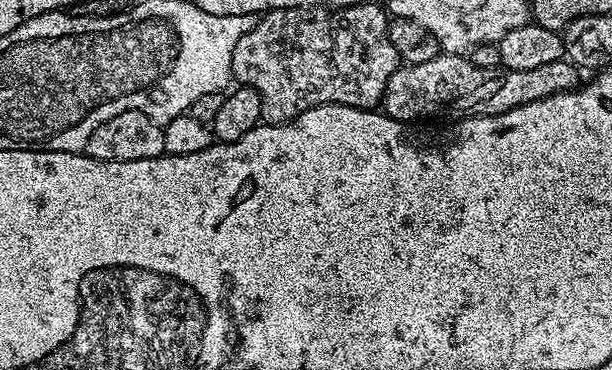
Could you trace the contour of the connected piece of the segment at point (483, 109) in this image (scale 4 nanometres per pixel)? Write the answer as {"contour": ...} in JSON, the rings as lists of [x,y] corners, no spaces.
{"contour":[[[440,52],[425,64],[400,65],[389,78],[383,93],[382,113],[398,122],[411,124],[414,118],[480,118],[490,114],[504,114],[521,104],[545,100],[554,94],[576,89],[580,85],[580,71],[574,62],[560,60],[541,64],[541,68],[509,70],[506,68],[481,68],[463,54]]]}

